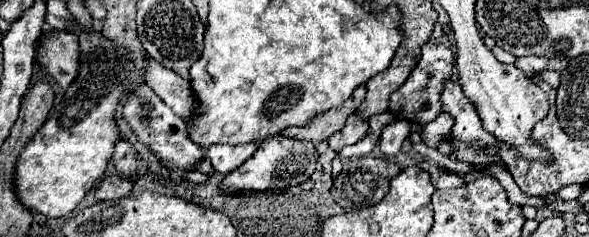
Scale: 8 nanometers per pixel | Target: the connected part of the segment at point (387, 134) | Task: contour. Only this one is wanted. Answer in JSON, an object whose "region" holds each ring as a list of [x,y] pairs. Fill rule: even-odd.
{"region":[[[405,118],[391,122],[389,126],[383,128],[383,134],[379,140],[381,152],[387,156],[395,156],[401,150],[403,142],[407,140],[409,134],[411,134],[411,122],[405,122]]]}

